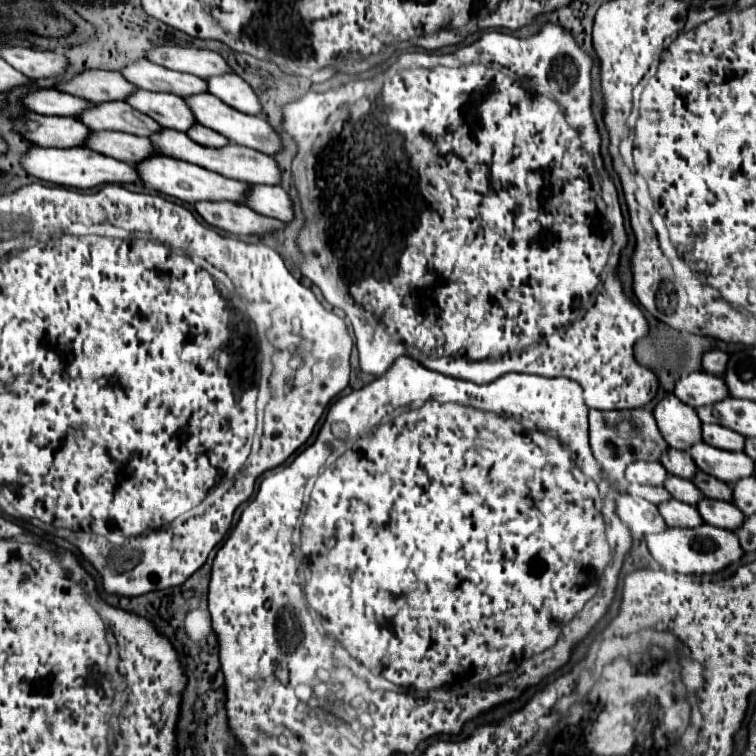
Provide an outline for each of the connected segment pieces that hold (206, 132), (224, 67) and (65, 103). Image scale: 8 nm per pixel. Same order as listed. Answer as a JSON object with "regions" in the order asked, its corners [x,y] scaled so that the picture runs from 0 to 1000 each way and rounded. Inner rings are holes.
{"regions":[[[[258,164],[258,167],[247,175],[247,180],[253,180],[253,185],[258,185],[261,190],[279,193],[279,196],[292,196],[292,193],[298,193],[298,190],[303,188],[298,180],[287,177],[287,175],[279,172],[279,169],[271,169],[271,167],[266,167],[266,164]]],[[[210,61],[202,63],[194,77],[205,85],[221,87],[224,93],[258,98],[269,106],[274,101],[292,101],[308,95],[298,77],[279,66],[261,66],[261,63],[229,63],[229,61]]],[[[49,119],[49,122],[36,124],[30,130],[30,135],[33,135],[36,143],[41,143],[49,151],[57,151],[57,153],[94,153],[94,156],[102,156],[110,148],[115,148],[115,143],[126,140],[118,132],[107,132],[104,127],[78,122],[78,119]]]]}

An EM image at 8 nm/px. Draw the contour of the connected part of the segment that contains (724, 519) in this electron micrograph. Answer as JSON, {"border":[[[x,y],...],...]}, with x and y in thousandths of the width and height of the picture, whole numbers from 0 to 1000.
{"border":[[[930,659],[922,667],[922,675],[935,693],[959,701],[972,701],[978,698],[978,693],[983,693],[983,688],[988,688],[985,680],[978,677],[978,672],[972,672],[972,667],[959,667],[940,659]]]}

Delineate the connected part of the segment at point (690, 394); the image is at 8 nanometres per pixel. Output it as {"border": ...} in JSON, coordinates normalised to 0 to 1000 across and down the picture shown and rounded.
{"border":[[[925,489],[914,492],[911,497],[901,497],[901,503],[893,511],[893,524],[901,532],[914,534],[914,540],[925,540],[930,534],[946,534],[962,526],[964,519],[954,497],[940,497]]]}

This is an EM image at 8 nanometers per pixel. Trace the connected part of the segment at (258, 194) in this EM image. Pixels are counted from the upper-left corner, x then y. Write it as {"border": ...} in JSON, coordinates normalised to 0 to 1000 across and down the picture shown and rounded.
{"border":[[[332,246],[321,270],[348,286],[366,288],[377,296],[388,291],[388,265],[372,246]]]}

